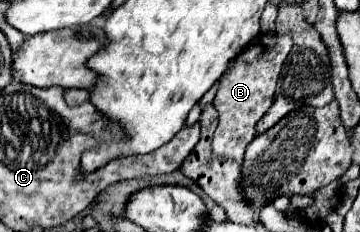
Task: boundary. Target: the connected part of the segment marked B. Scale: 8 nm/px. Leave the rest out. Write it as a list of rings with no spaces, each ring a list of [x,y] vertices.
[[[258,33],[250,45],[234,59],[232,67],[220,79],[214,107],[218,109],[218,127],[214,131],[212,149],[218,155],[234,157],[234,161],[242,163],[242,153],[246,145],[256,137],[256,123],[270,109],[274,101],[276,83],[280,77],[280,69],[284,59],[292,49],[290,33]]]

